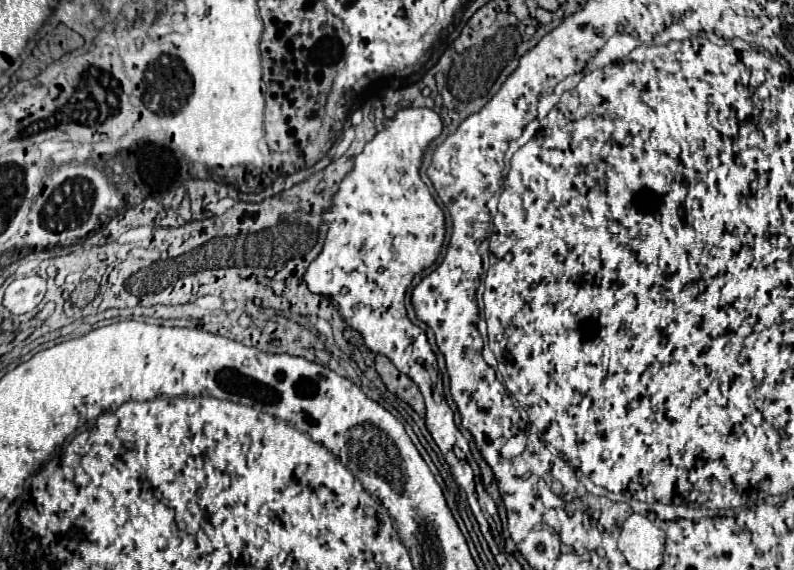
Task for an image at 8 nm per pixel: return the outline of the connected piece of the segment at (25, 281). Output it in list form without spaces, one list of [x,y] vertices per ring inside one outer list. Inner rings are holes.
[[[39,275],[19,277],[7,285],[5,295],[3,295],[3,305],[11,313],[21,315],[21,313],[33,311],[41,303],[43,295],[45,295],[45,279],[43,277],[39,277]]]

